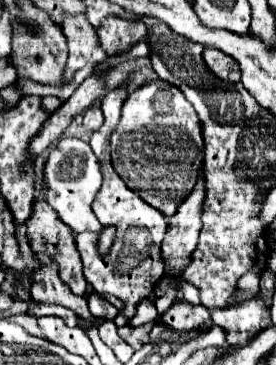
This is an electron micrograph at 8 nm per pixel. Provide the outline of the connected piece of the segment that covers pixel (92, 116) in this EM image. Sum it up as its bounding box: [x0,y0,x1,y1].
[82,107,104,131]

